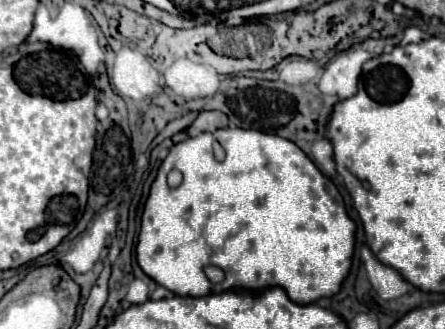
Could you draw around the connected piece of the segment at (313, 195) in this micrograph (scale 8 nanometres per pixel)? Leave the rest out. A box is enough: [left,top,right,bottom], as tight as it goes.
[137,128,355,304]

